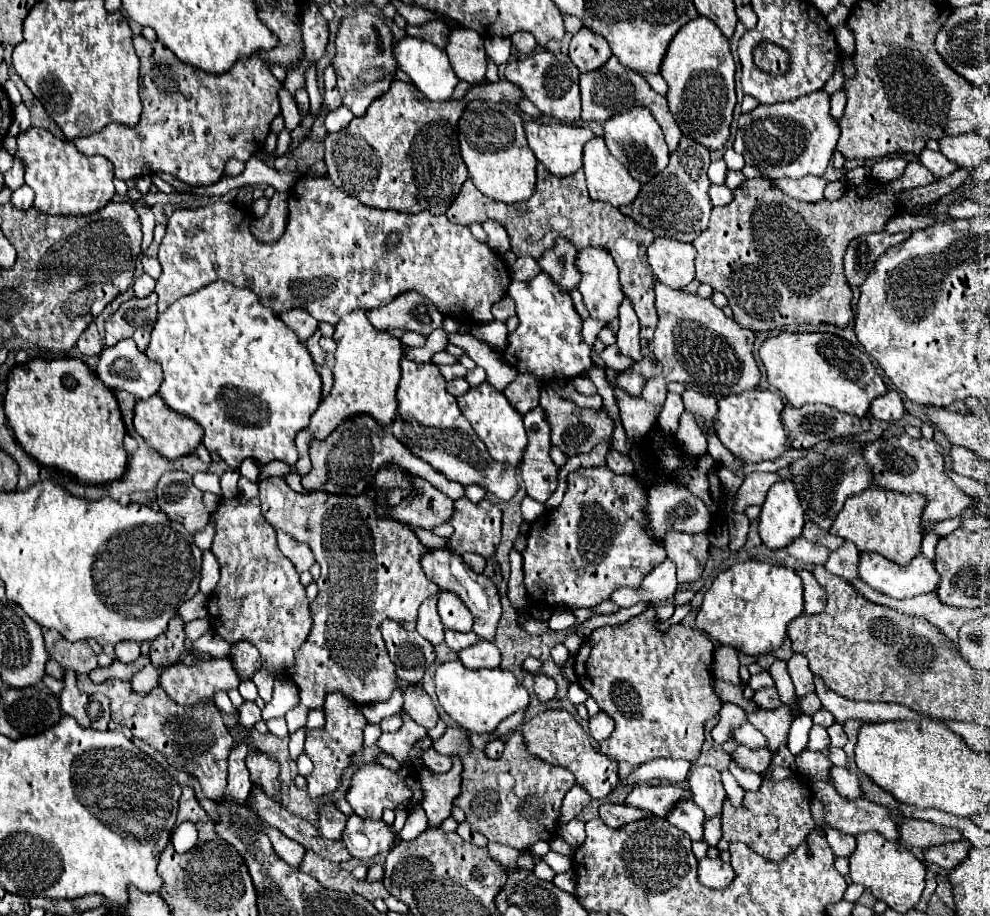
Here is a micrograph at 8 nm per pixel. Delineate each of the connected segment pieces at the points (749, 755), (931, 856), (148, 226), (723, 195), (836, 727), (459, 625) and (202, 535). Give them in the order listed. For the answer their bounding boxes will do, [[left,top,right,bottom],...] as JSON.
[[730,746,774,774],[922,840,970,870],[138,204,154,250],[708,184,732,206],[828,724,848,748],[438,590,474,632],[194,516,214,550]]

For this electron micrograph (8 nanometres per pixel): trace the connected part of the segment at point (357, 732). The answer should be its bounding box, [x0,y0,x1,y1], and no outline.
[304,692,368,800]

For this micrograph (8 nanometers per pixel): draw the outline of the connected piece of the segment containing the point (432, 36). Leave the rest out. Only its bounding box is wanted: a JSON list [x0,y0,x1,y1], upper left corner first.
[406,20,450,50]

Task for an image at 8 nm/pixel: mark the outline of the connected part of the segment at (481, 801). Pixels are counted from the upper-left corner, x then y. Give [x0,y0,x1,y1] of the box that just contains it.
[434,728,574,850]

